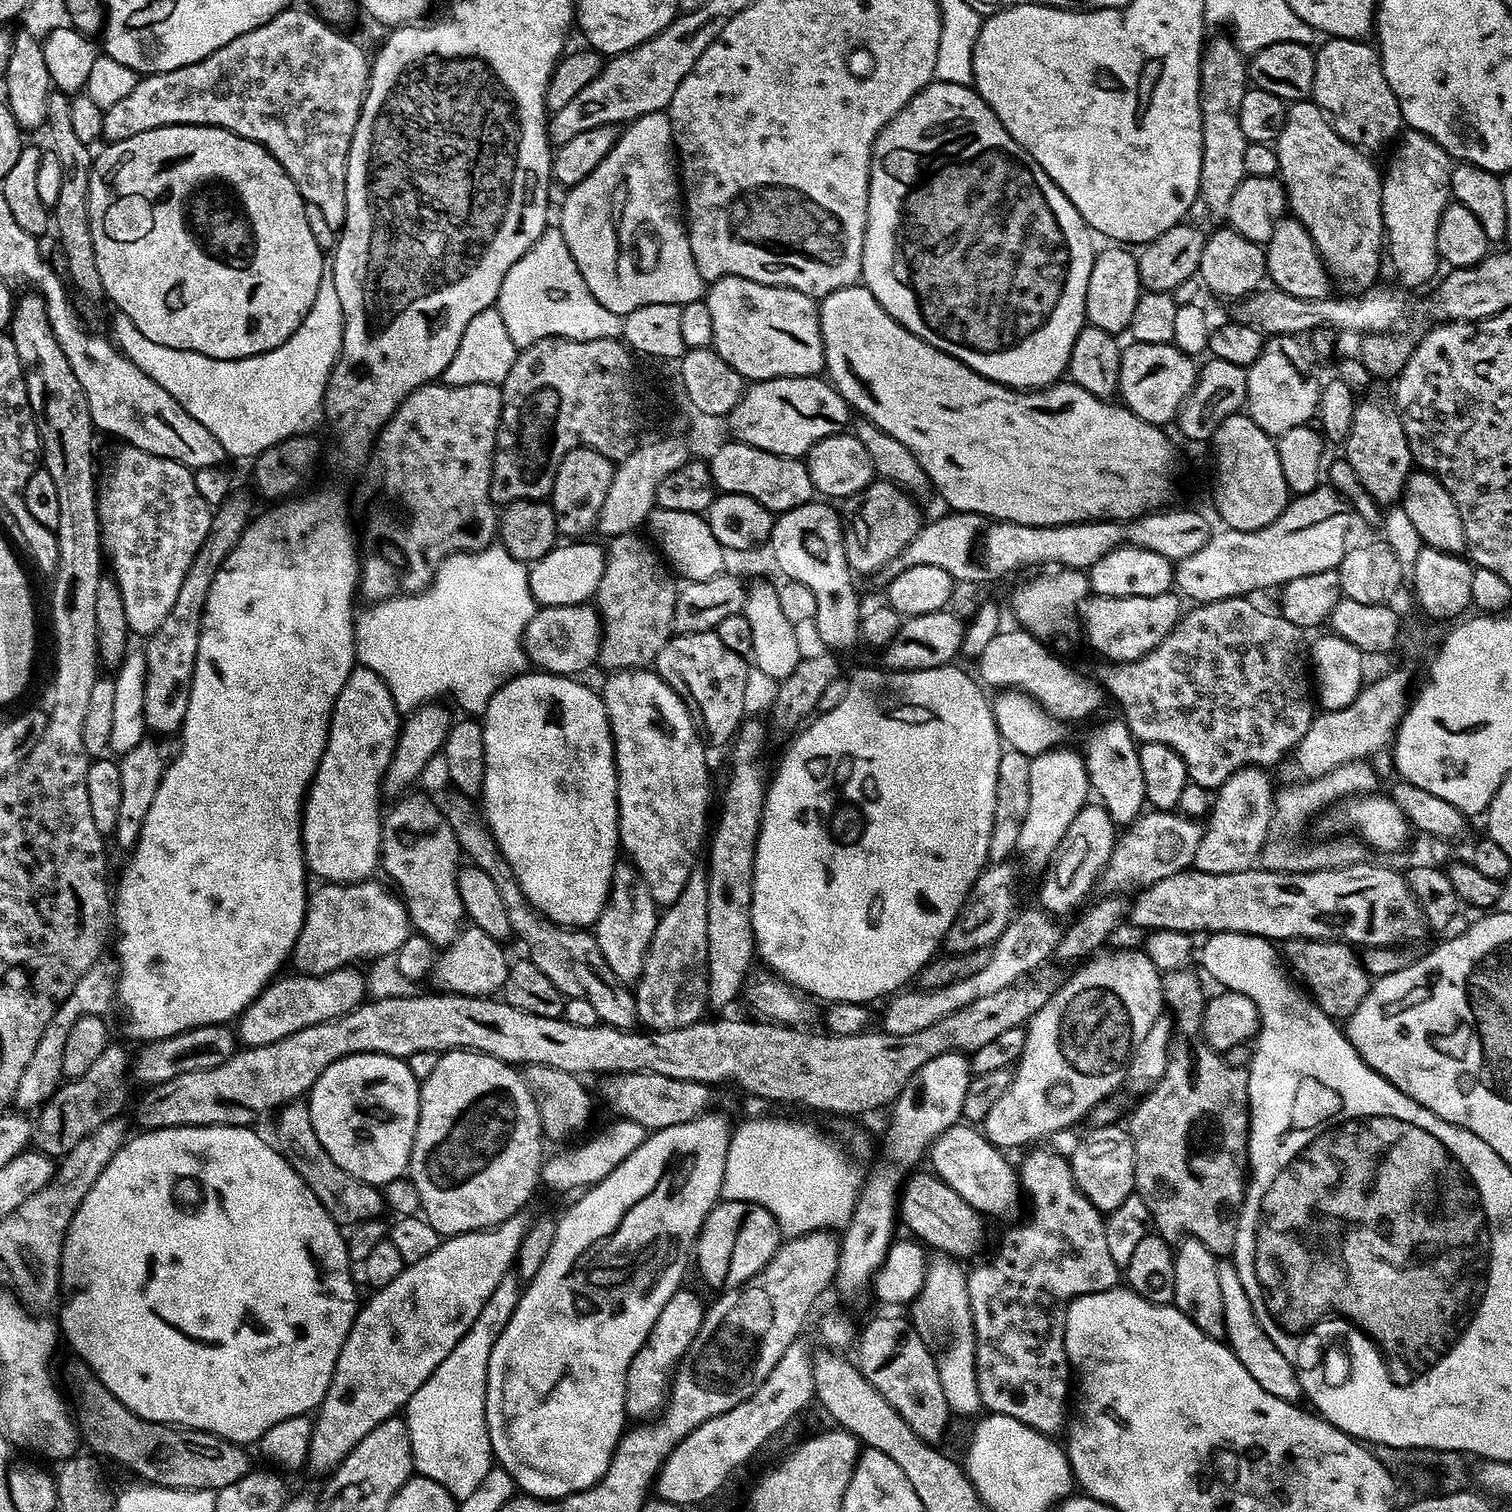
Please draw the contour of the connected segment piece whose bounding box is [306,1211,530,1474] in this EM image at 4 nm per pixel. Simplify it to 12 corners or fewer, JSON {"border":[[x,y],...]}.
{"border":[[530,1220],[441,1239],[342,1342],[306,1463],[335,1470],[438,1370]]}

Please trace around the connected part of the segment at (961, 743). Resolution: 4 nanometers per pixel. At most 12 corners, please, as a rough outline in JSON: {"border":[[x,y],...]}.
{"border":[[956,667],[795,733],[763,967],[891,997],[989,863],[1002,741]]}

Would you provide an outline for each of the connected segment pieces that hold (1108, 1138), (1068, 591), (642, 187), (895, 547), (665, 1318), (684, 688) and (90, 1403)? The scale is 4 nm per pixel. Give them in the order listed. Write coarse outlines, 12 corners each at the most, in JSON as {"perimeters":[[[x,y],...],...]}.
{"perimeters":[[[1127,1127],[1083,1133],[1070,1158],[1074,1182],[1109,1213],[1133,1195]],[[1075,568],[1013,590],[1015,623],[1045,642],[1077,635],[1090,595]],[[667,111],[631,121],[558,226],[623,318],[705,295]],[[889,480],[847,501],[845,560],[874,574],[922,527],[920,508]],[[688,1286],[662,1306],[626,1370],[624,1410],[664,1410],[705,1303]],[[715,630],[673,634],[655,672],[709,745],[745,719],[749,661]],[[68,1368],[87,1451],[162,1488],[224,1488],[247,1447],[134,1414]]]}

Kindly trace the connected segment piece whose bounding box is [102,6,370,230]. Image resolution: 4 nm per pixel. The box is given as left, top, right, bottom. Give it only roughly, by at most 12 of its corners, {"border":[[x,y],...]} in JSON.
{"border":[[289,6],[137,79],[103,139],[209,124],[262,145],[330,227],[369,57]]}

